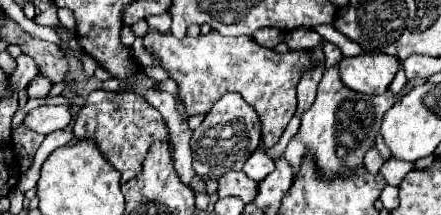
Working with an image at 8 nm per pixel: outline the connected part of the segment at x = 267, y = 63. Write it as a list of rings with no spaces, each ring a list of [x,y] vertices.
[[[149,28],[143,36],[143,46],[159,60],[161,68],[169,74],[169,78],[177,82],[177,98],[185,104],[187,116],[209,112],[211,106],[225,92],[239,92],[243,100],[257,110],[263,122],[265,148],[273,148],[279,142],[285,126],[293,118],[297,110],[295,86],[301,80],[303,72],[311,68],[309,50],[277,54],[275,50],[255,44],[249,36],[225,38],[215,30],[211,30],[207,36],[199,34],[195,38],[175,38],[171,32],[161,34]]]

